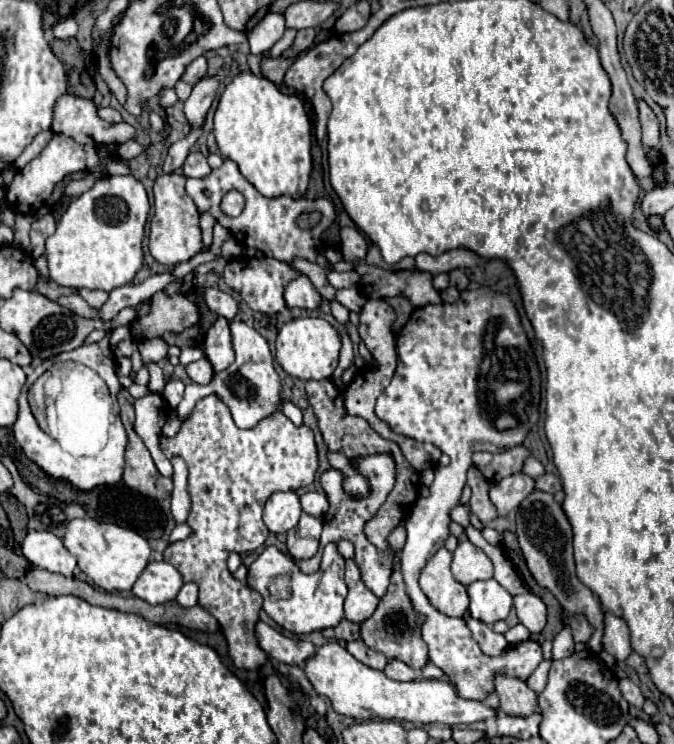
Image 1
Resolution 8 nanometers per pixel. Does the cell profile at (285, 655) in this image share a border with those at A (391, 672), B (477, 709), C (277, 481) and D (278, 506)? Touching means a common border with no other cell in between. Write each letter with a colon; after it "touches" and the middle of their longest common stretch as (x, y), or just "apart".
A: apart
B: touches (308, 657)
C: touches (257, 641)
D: apart

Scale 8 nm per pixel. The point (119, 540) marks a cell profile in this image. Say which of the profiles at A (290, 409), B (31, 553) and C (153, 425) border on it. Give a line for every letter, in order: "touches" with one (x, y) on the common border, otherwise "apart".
A: apart
B: touches (70, 553)
C: apart

